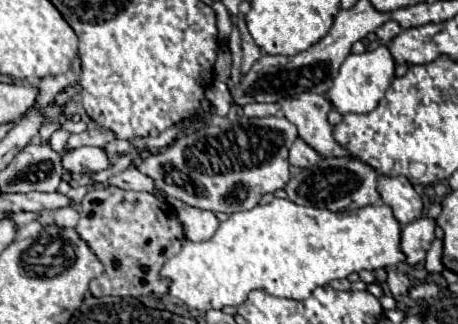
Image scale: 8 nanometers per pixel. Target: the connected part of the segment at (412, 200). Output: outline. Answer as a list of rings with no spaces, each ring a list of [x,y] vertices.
[[[380,175],[380,195],[382,201],[392,207],[400,225],[408,225],[422,215],[422,197],[414,191],[406,177]]]

